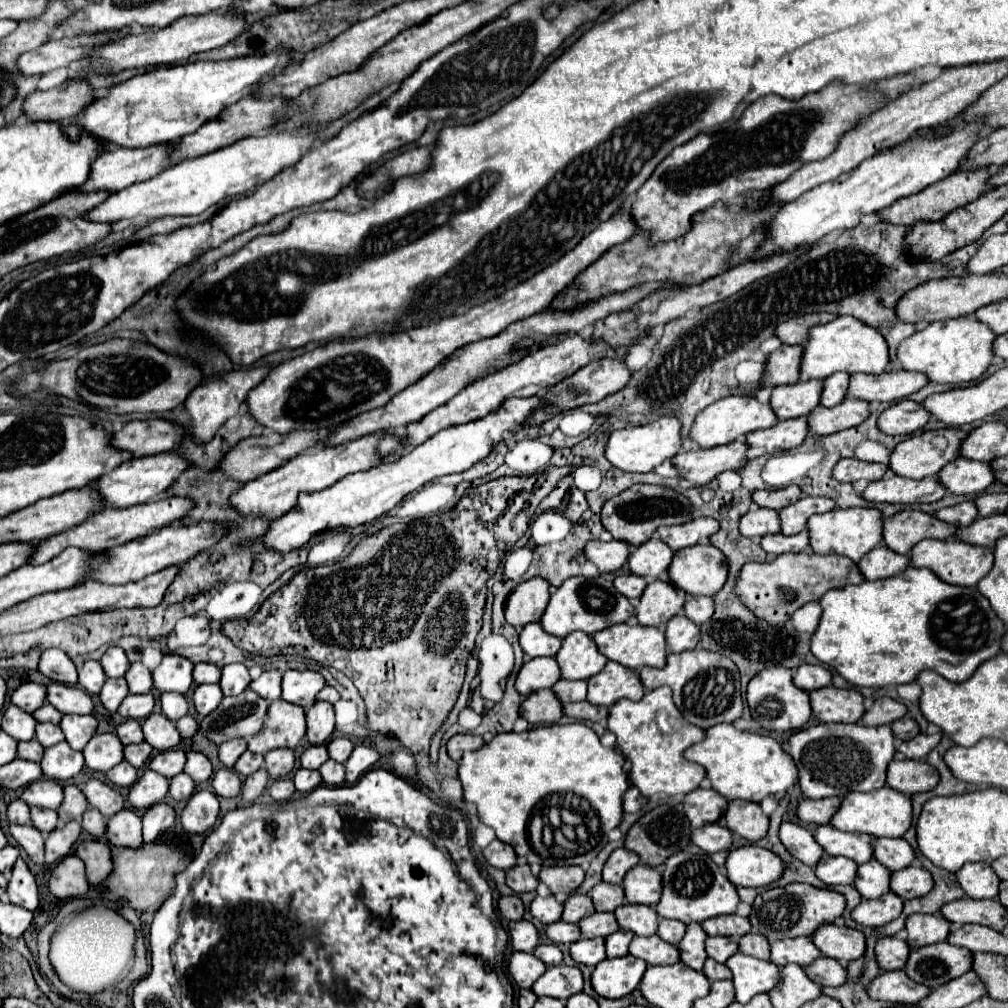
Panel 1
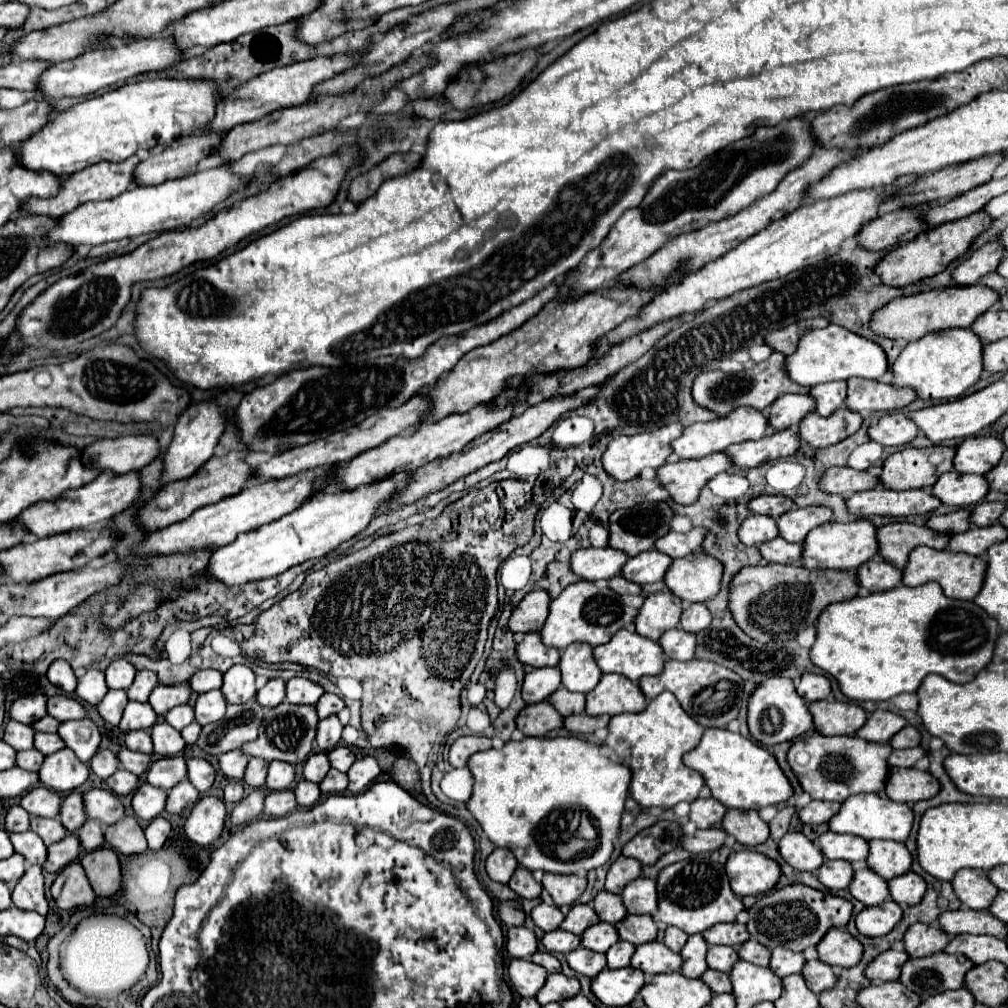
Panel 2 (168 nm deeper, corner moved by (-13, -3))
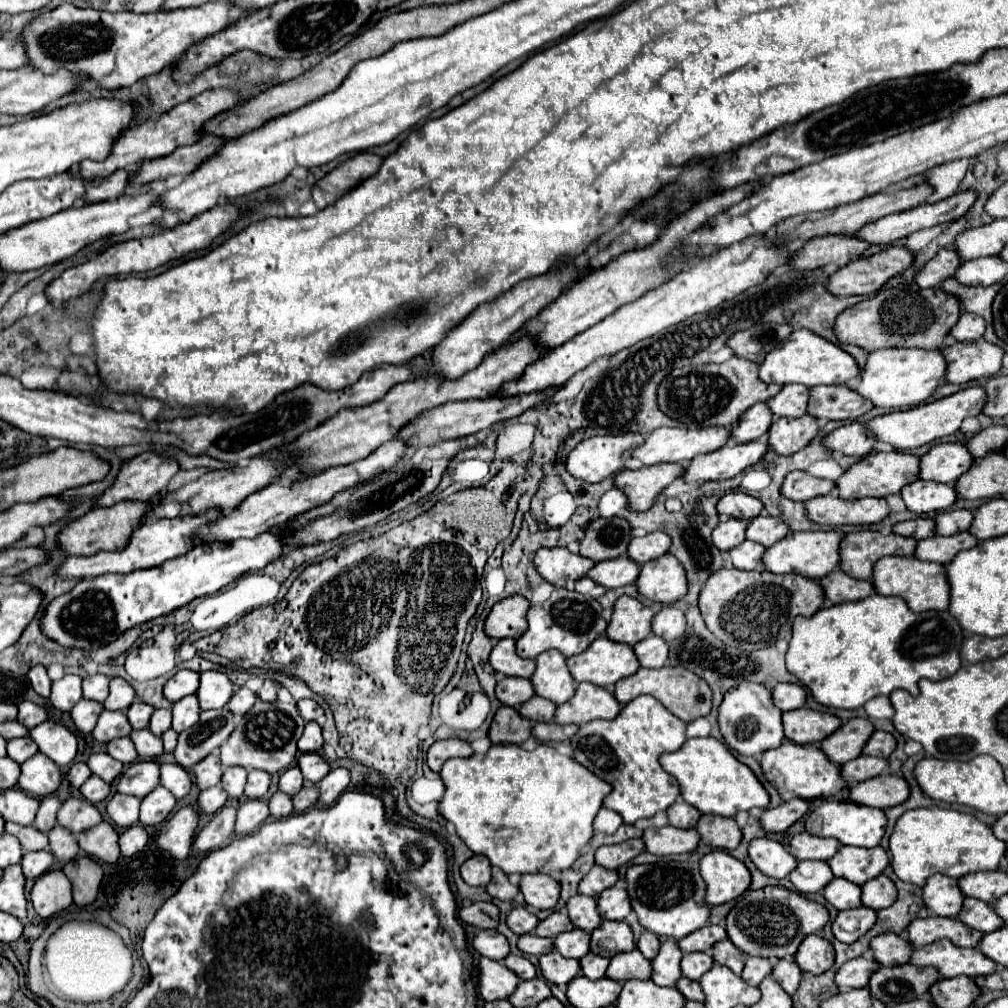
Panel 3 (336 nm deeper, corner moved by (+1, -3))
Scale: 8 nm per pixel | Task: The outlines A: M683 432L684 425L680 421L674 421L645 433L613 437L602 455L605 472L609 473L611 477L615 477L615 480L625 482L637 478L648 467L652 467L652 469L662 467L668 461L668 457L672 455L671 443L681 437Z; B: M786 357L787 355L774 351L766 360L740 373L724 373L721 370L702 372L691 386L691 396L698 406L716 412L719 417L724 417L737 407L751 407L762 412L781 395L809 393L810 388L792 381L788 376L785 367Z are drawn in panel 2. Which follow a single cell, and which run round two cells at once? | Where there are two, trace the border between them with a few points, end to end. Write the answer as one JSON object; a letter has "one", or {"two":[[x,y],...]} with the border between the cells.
{"A":"one","B":"one"}

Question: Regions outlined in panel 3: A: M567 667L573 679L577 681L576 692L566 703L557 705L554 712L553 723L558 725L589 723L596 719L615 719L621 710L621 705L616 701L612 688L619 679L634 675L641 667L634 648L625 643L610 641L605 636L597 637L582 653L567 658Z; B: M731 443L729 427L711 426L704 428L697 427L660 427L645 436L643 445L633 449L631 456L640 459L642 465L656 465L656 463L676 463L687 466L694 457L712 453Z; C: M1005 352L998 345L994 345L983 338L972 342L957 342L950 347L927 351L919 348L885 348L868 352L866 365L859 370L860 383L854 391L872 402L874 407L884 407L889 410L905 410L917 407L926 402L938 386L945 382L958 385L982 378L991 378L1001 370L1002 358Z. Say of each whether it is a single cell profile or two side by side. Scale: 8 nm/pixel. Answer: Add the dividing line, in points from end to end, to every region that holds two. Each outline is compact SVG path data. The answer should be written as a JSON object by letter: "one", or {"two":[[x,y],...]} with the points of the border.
{"A":{"two":[[577,684],[587,681],[611,690]]},"B":"one","C":{"two":[[941,349],[945,367],[945,381]]}}

